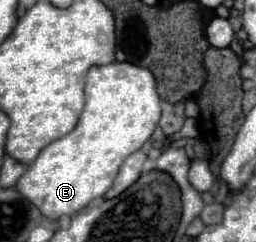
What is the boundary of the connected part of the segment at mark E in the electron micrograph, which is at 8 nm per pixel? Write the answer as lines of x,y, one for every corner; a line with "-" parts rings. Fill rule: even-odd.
132,63
90,67
86,77
86,107
76,129
44,147
18,179
16,189
48,219
76,215
112,187
124,159
152,137
158,121
160,97
150,69

